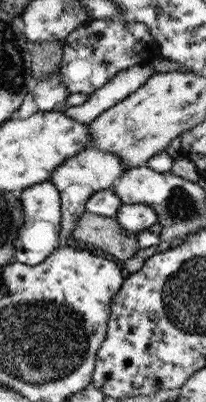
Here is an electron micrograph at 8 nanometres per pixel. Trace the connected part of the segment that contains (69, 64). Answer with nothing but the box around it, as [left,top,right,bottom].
[59,20,158,96]

